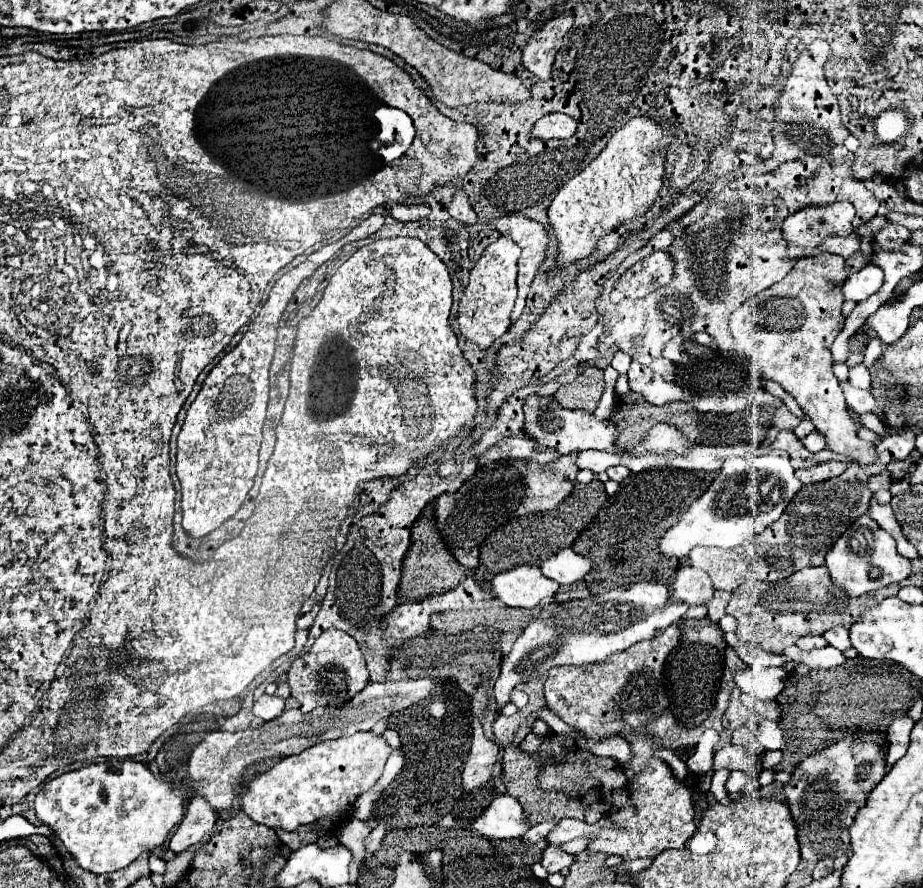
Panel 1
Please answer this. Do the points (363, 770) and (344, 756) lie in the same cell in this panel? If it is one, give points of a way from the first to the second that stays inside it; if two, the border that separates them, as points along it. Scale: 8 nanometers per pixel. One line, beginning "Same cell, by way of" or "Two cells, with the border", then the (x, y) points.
Same cell, by way of (364, 768)

